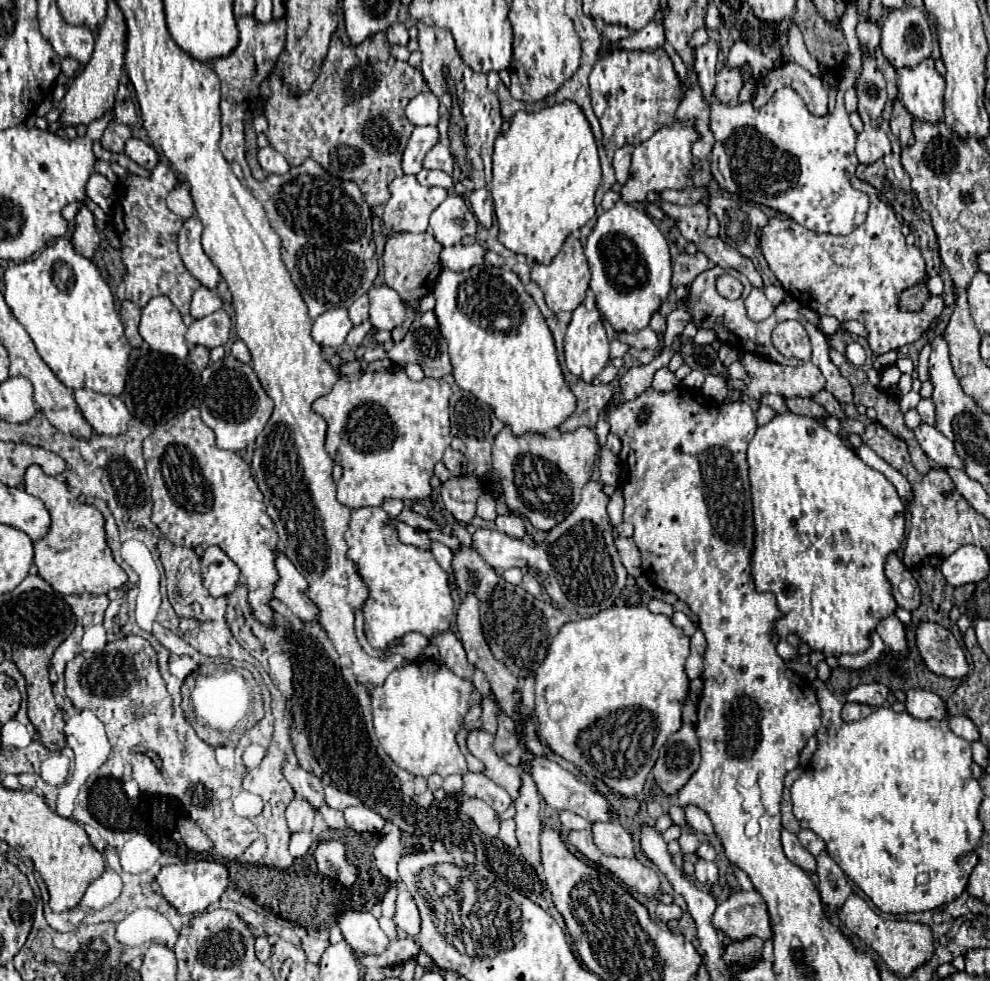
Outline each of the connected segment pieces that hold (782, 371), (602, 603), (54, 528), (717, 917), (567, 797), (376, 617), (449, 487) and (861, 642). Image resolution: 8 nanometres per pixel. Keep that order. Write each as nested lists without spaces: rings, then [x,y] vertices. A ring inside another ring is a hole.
[[[745,352],[743,354],[743,366],[749,372],[751,382],[745,384],[741,380],[733,380],[733,384],[727,384],[727,386],[729,386],[729,390],[745,388],[745,394],[751,400],[761,398],[763,394],[779,394],[783,398],[795,398],[795,396],[813,398],[817,392],[821,392],[821,386],[825,386],[825,376],[821,374],[821,370],[813,362],[805,362],[801,366],[781,366],[781,364],[769,362],[765,358],[759,358],[755,354],[751,354],[751,352]]]
[[[589,480],[583,486],[581,502],[547,534],[543,544],[529,546],[527,542],[509,538],[497,530],[479,528],[473,532],[473,548],[495,570],[507,570],[513,566],[531,568],[539,576],[553,602],[575,614],[593,616],[613,606],[627,580],[627,572],[613,542],[613,524],[605,510],[607,502],[609,496],[603,492],[603,482]]]
[[[29,466],[25,474],[25,490],[31,496],[43,500],[51,514],[51,528],[45,538],[33,544],[35,564],[39,576],[47,580],[55,592],[61,594],[107,594],[113,588],[121,588],[127,582],[125,570],[113,560],[111,548],[105,538],[105,518],[89,504],[79,502],[77,496],[69,492],[65,480],[57,476],[47,476],[39,466]]]
[[[739,890],[725,902],[721,902],[713,914],[713,926],[733,940],[757,936],[767,942],[773,936],[771,920],[767,916],[767,904],[757,890]]]
[[[533,756],[527,764],[529,764],[529,768],[531,768],[529,772],[531,772],[531,776],[533,776],[533,782],[537,784],[539,794],[545,798],[545,802],[547,802],[549,806],[553,806],[553,808],[557,808],[557,810],[575,812],[575,814],[587,818],[589,822],[597,822],[597,820],[601,820],[601,822],[611,822],[611,820],[615,820],[615,816],[613,816],[613,806],[609,804],[609,800],[607,800],[603,794],[591,790],[587,784],[581,784],[581,780],[577,780],[569,770],[561,768],[557,762],[553,762],[553,760],[549,760],[549,758]]]
[[[359,508],[351,512],[349,530],[345,532],[349,546],[347,558],[355,564],[359,576],[369,588],[363,604],[365,636],[373,648],[387,648],[389,640],[418,627],[418,619],[428,618],[428,631],[445,631],[453,618],[453,598],[449,576],[439,566],[429,550],[403,544],[397,536],[397,526],[389,520],[383,508]]]
[[[455,476],[447,480],[441,488],[441,498],[445,504],[445,510],[453,514],[457,522],[469,524],[475,516],[475,502],[481,494],[479,482],[469,476]]]
[[[793,412],[777,414],[769,424],[759,426],[757,434],[749,442],[747,448],[747,464],[749,464],[749,482],[751,482],[751,502],[753,502],[753,528],[755,528],[755,546],[751,552],[751,576],[755,580],[757,590],[773,592],[777,598],[777,608],[783,614],[783,618],[775,620],[775,630],[781,636],[797,634],[811,652],[821,652],[825,658],[841,654],[861,654],[871,646],[871,632],[877,628],[877,624],[895,614],[897,602],[891,592],[891,584],[885,576],[885,562],[891,552],[897,552],[901,548],[903,536],[905,536],[905,504],[899,498],[895,486],[877,470],[869,468],[851,448],[845,446],[845,442],[831,434],[823,424],[817,420],[811,420],[807,416],[797,416]]]

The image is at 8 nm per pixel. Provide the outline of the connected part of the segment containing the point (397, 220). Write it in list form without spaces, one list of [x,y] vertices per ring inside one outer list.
[[[401,176],[389,184],[391,200],[385,204],[383,224],[393,232],[425,232],[429,226],[431,212],[447,198],[445,188],[425,188],[417,182],[415,176]]]

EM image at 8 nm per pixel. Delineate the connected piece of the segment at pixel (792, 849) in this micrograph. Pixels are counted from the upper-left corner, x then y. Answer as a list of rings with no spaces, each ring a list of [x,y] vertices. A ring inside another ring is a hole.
[[[783,830],[781,832],[781,842],[783,842],[783,850],[785,850],[785,856],[801,866],[805,872],[815,872],[817,870],[817,864],[815,864],[815,856],[799,842],[797,834],[789,832],[789,830]]]

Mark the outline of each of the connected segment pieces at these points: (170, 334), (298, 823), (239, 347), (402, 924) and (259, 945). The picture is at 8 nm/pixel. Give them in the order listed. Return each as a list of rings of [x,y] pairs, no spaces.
[[[153,296],[141,310],[139,334],[151,350],[187,358],[185,334],[187,326],[181,320],[179,310],[167,296]]]
[[[299,796],[287,808],[287,824],[291,832],[311,832],[313,818],[315,818],[315,808],[307,800],[301,800]]]
[[[235,340],[235,344],[233,344],[233,348],[231,348],[231,354],[237,358],[237,360],[241,360],[241,362],[245,362],[245,364],[249,364],[251,362],[251,354],[249,354],[249,350],[247,350],[247,346],[241,342],[241,340]]]
[[[401,888],[397,894],[397,914],[393,922],[409,936],[417,936],[421,930],[421,916],[419,916],[417,904],[407,888]]]
[[[259,936],[259,938],[255,940],[255,954],[257,954],[257,958],[259,958],[261,962],[267,962],[267,960],[269,960],[269,956],[271,956],[271,944],[267,942],[267,938]]]

